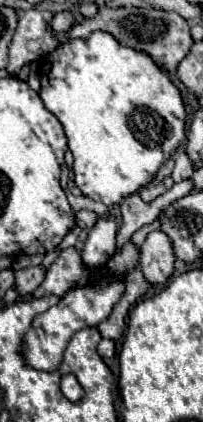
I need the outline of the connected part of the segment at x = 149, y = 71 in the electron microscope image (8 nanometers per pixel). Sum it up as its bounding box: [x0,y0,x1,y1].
[39,32,185,206]

